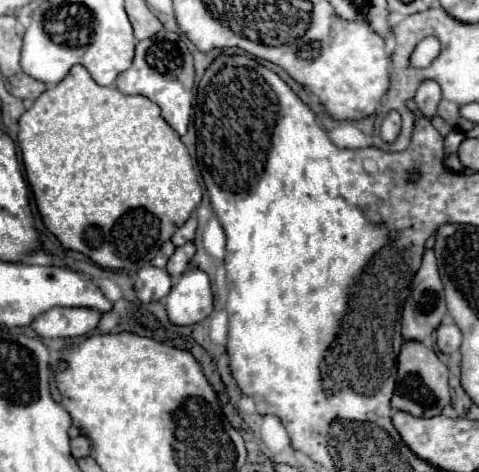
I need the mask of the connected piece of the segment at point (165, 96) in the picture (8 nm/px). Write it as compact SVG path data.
M160 31L150 39L138 41L134 63L128 71L118 75L116 87L126 95L142 95L154 101L160 107L164 121L178 135L186 135L194 101L194 63L192 53L178 37L178 33Z

